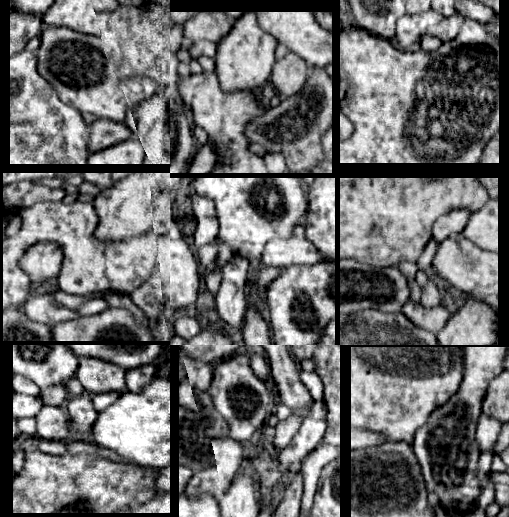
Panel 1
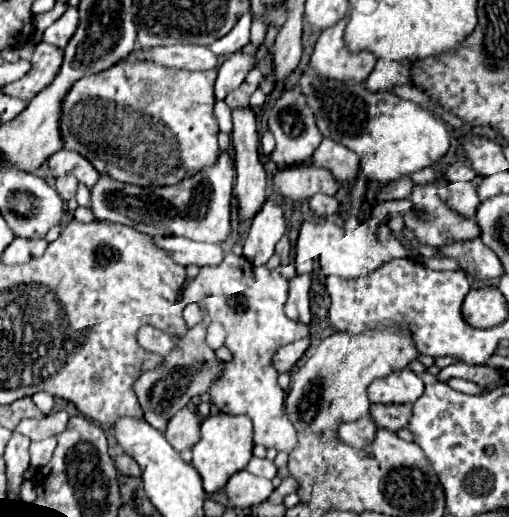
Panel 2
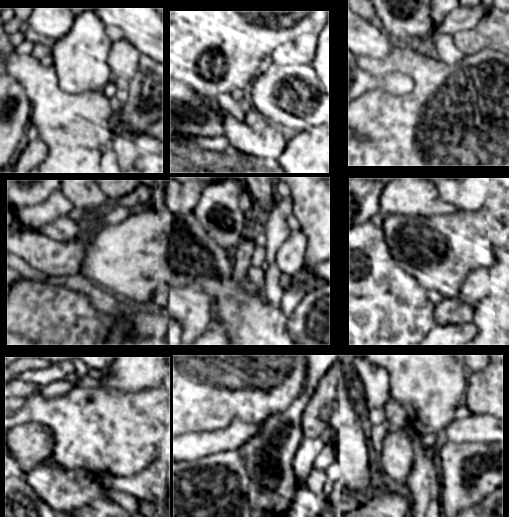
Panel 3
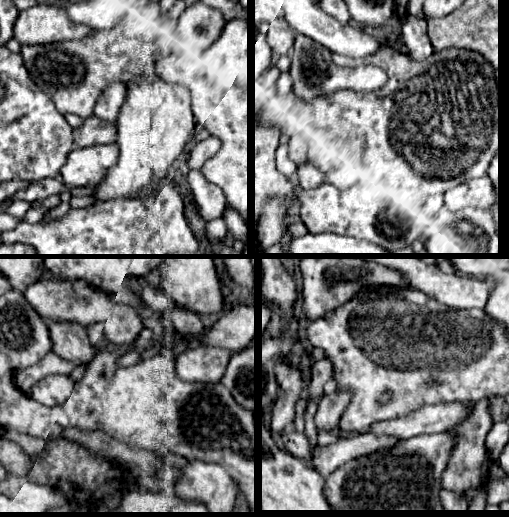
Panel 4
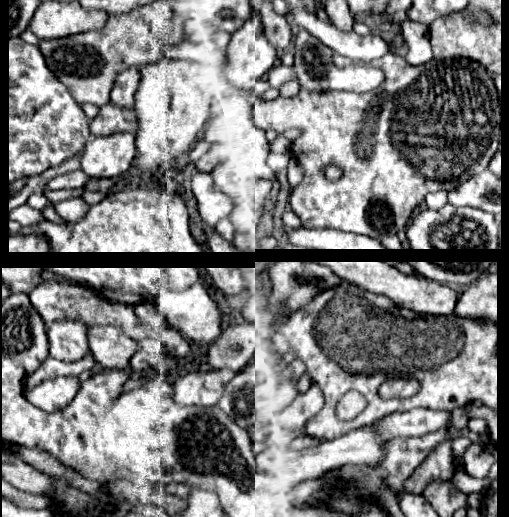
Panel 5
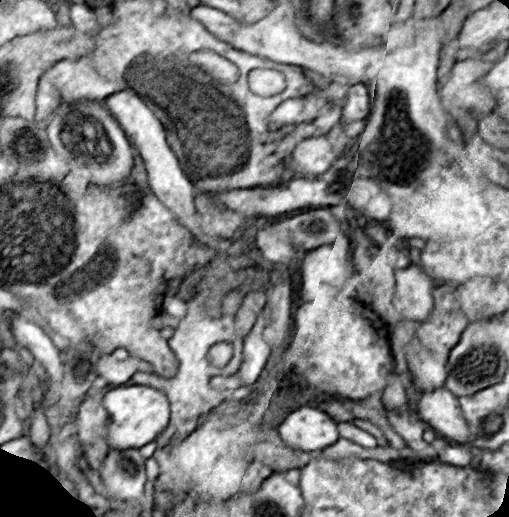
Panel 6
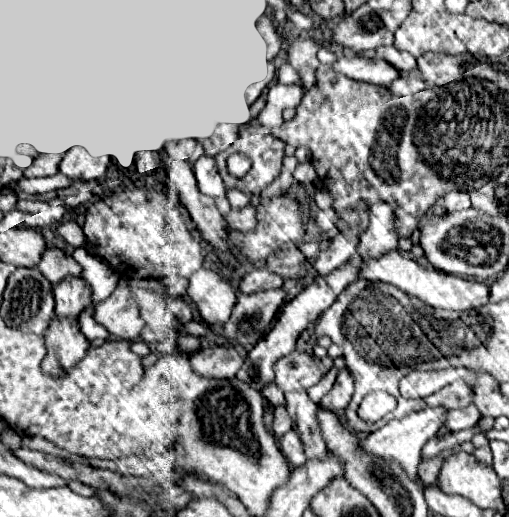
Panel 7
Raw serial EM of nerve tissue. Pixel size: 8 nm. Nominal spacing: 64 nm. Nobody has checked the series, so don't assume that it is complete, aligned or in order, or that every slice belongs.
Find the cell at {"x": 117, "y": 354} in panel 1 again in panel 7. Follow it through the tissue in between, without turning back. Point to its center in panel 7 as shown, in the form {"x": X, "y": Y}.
{"x": 118, "y": 314}

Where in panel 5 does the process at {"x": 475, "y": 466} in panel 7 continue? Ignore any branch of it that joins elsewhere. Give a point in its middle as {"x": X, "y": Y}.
{"x": 446, "y": 499}

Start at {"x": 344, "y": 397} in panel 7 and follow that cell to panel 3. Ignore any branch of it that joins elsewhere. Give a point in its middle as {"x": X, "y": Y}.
{"x": 290, "y": 255}

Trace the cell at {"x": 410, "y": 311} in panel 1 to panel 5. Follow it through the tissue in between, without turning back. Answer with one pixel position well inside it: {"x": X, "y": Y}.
{"x": 363, "y": 268}

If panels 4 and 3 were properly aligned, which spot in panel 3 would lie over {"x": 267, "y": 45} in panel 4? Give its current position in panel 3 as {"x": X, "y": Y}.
{"x": 108, "y": 60}

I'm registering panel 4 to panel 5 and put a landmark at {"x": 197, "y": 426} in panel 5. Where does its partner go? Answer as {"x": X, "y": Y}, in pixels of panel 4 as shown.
{"x": 204, "y": 399}

